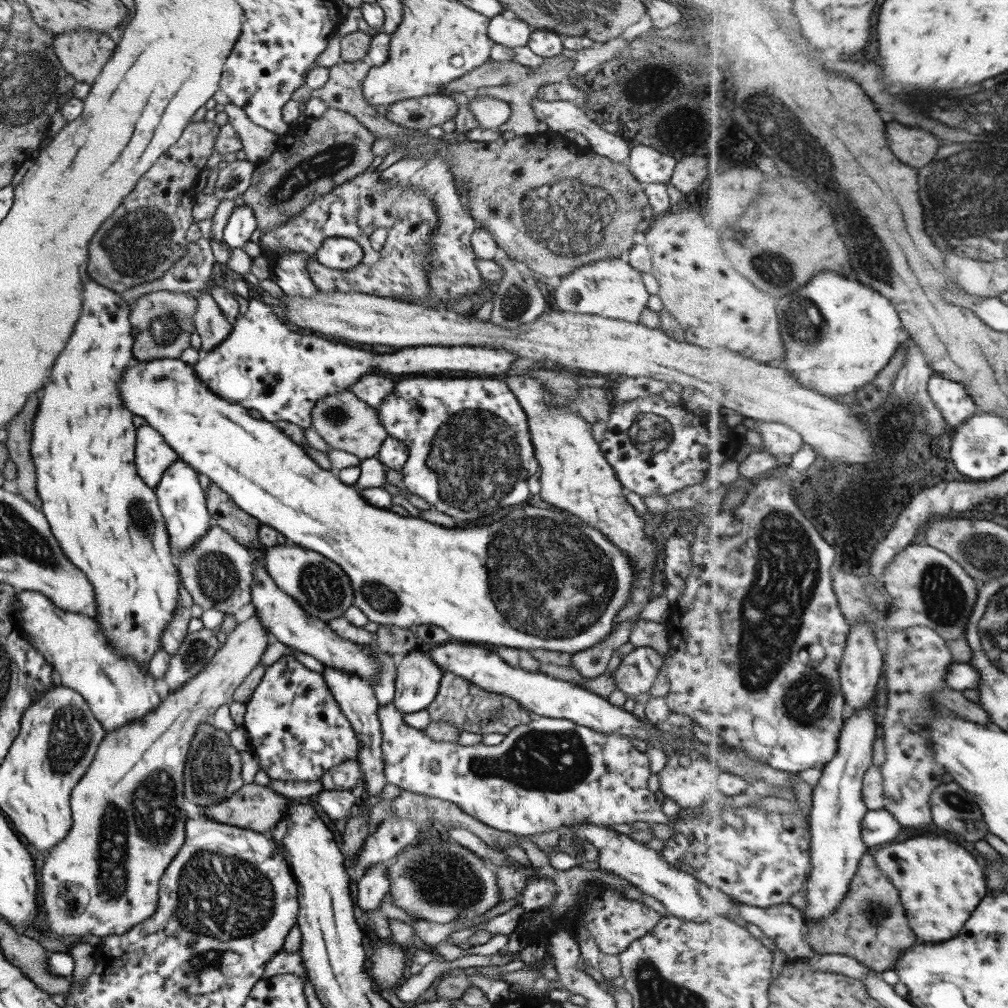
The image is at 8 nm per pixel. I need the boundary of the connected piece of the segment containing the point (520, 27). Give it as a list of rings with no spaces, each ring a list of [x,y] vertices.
[[[501,14],[490,19],[487,28],[492,44],[501,44],[509,49],[527,46],[533,31],[534,27],[530,27],[526,22],[516,18],[514,20],[506,20]]]

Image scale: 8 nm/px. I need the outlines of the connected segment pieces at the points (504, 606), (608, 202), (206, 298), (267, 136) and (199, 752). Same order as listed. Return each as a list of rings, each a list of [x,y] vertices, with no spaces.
[[[163,358],[148,362],[137,361],[134,362],[134,365],[127,366],[126,372],[122,374],[122,382],[120,382],[120,396],[122,396],[124,406],[134,415],[142,416],[148,425],[157,430],[183,462],[186,462],[198,473],[206,475],[211,483],[218,485],[222,491],[226,492],[240,509],[257,518],[261,525],[270,526],[278,533],[282,533],[288,542],[313,550],[339,564],[349,576],[354,590],[353,606],[360,608],[370,622],[377,622],[379,625],[396,625],[403,629],[410,628],[413,624],[417,626],[434,624],[434,626],[444,628],[451,641],[483,645],[490,648],[495,646],[522,650],[540,648],[568,652],[568,654],[573,655],[602,642],[610,634],[611,628],[614,626],[613,618],[617,615],[617,612],[624,609],[624,606],[632,598],[630,594],[632,594],[636,573],[635,569],[632,568],[633,564],[630,564],[631,560],[628,560],[617,546],[604,538],[602,532],[584,524],[581,518],[571,516],[570,513],[562,510],[550,512],[550,510],[544,508],[526,506],[522,510],[510,512],[506,518],[502,518],[502,522],[494,522],[490,526],[480,526],[480,528],[476,526],[476,528],[460,529],[457,527],[446,528],[426,522],[422,518],[404,517],[390,509],[374,507],[366,503],[358,488],[343,484],[340,478],[334,476],[332,472],[318,466],[304,448],[294,443],[277,424],[264,419],[253,418],[246,407],[238,403],[228,402],[214,394],[214,391],[211,391],[209,386],[206,386],[199,379],[194,367],[181,359]]]
[[[366,60],[336,63],[330,67],[328,81],[324,86],[312,89],[310,96],[323,100],[328,109],[338,109],[354,116],[376,139],[391,138],[395,141],[395,150],[406,152],[402,157],[421,158],[440,154],[449,162],[455,187],[461,196],[467,198],[468,211],[478,227],[486,229],[510,259],[522,262],[544,279],[555,281],[587,263],[620,257],[621,252],[633,247],[634,234],[646,233],[656,220],[657,216],[645,195],[645,185],[635,179],[626,162],[614,162],[591,149],[584,149],[558,131],[516,135],[510,140],[500,137],[493,142],[468,140],[446,144],[440,138],[417,135],[413,130],[388,122],[373,105],[368,104],[363,95],[363,80],[371,67]]]
[[[208,288],[195,294],[197,298],[197,311],[193,318],[195,327],[201,338],[202,350],[210,351],[228,338],[233,324],[230,324],[223,315]]]
[[[232,103],[225,105],[224,108],[230,119],[229,124],[234,127],[234,131],[242,141],[241,149],[246,153],[249,165],[254,167],[274,152],[279,135],[253,124],[244,111]]]
[[[212,717],[203,722],[192,738],[183,770],[184,794],[192,804],[210,806],[231,794],[245,784],[242,781],[240,753],[231,746],[228,732],[214,727]]]

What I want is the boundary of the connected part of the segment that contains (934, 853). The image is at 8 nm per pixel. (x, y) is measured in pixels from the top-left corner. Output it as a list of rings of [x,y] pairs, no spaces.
[[[942,836],[914,838],[875,852],[877,863],[901,890],[910,924],[920,942],[942,943],[956,938],[988,897],[988,878],[976,854]]]

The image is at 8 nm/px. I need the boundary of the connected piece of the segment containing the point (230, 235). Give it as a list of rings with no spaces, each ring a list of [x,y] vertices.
[[[249,206],[236,207],[229,216],[223,230],[223,242],[230,247],[243,250],[257,228],[257,218]]]

